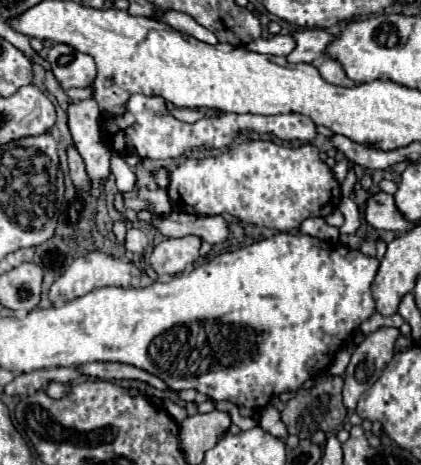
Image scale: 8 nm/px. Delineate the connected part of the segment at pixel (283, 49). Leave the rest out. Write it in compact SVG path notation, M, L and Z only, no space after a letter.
M274 36L270 40L254 40L246 46L247 50L252 52L260 52L260 54L272 54L272 56L288 56L294 48L296 48L296 42L292 36Z

